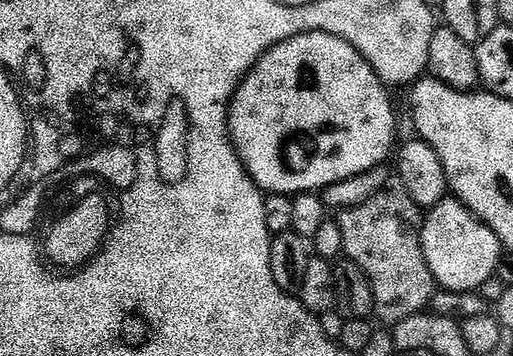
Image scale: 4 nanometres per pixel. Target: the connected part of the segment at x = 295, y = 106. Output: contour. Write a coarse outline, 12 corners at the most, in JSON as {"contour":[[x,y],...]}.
{"contour":[[303,33],[237,86],[229,133],[292,197],[395,151],[386,84]]}

